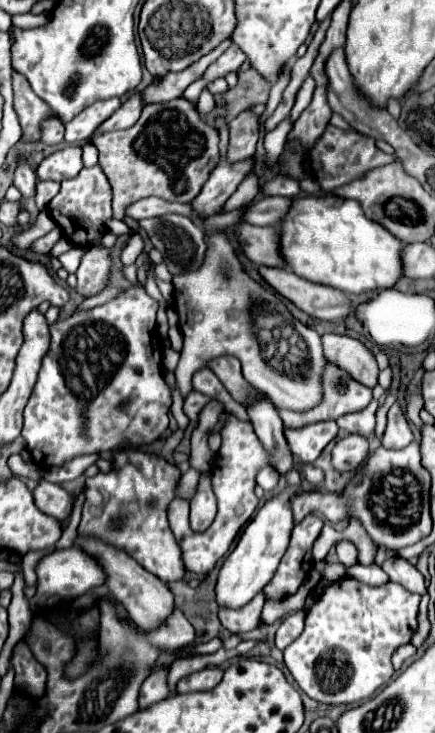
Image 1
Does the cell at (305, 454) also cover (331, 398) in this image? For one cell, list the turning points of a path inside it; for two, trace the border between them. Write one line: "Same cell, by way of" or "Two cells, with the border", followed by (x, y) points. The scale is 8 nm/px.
Two cells, with the border (285, 429), (303, 428), (308, 424), (315, 424), (323, 421), (336, 421)

